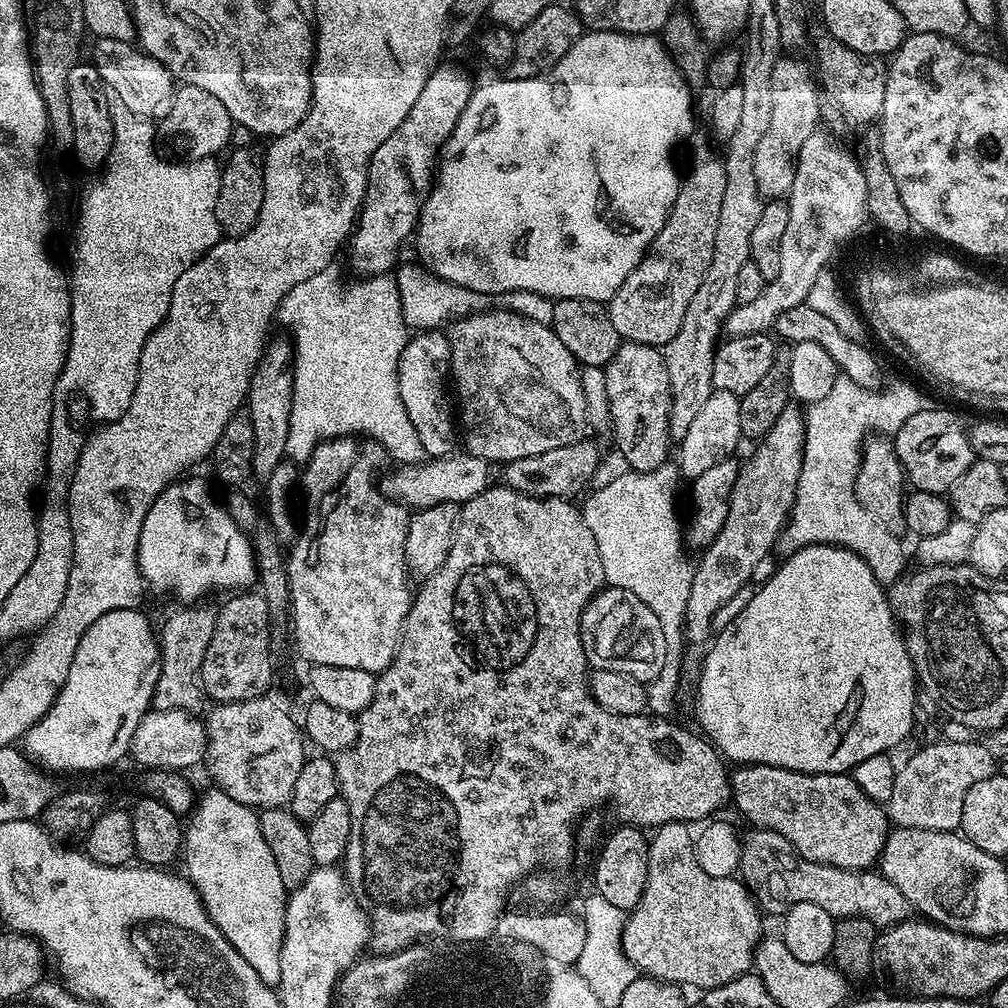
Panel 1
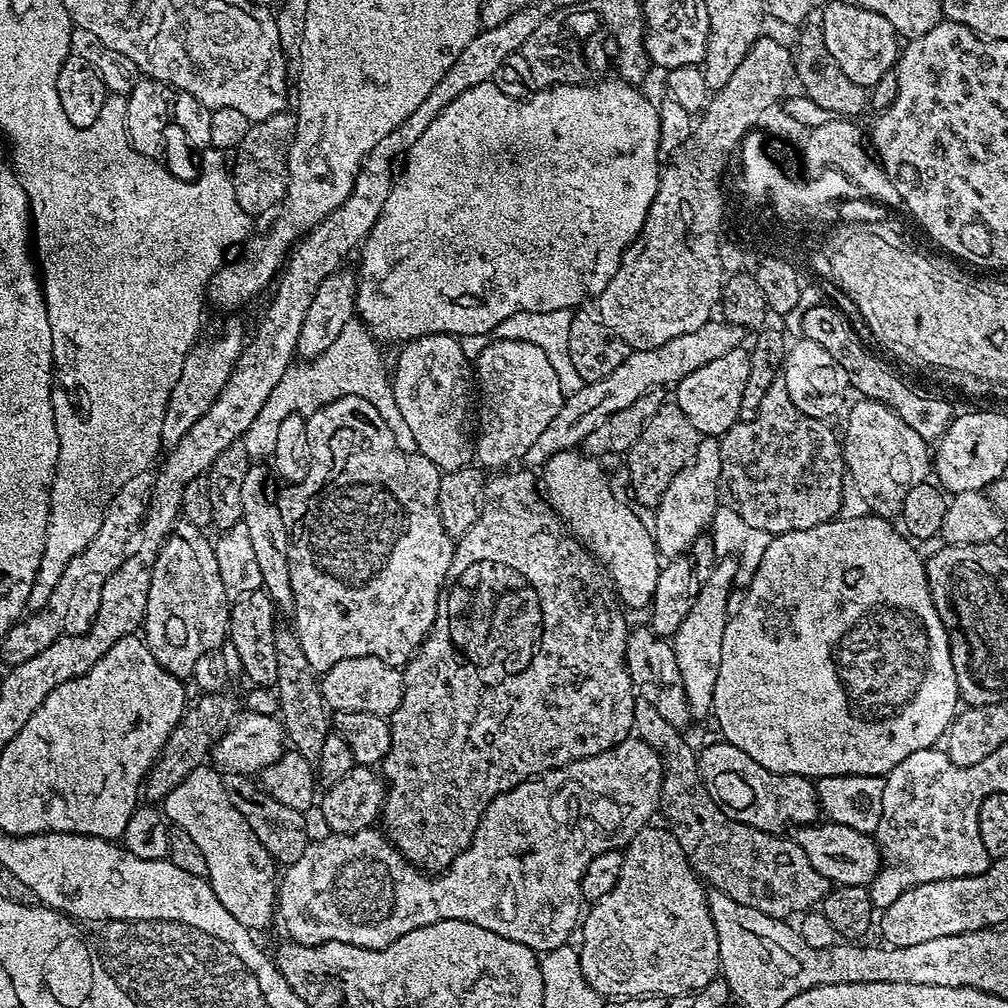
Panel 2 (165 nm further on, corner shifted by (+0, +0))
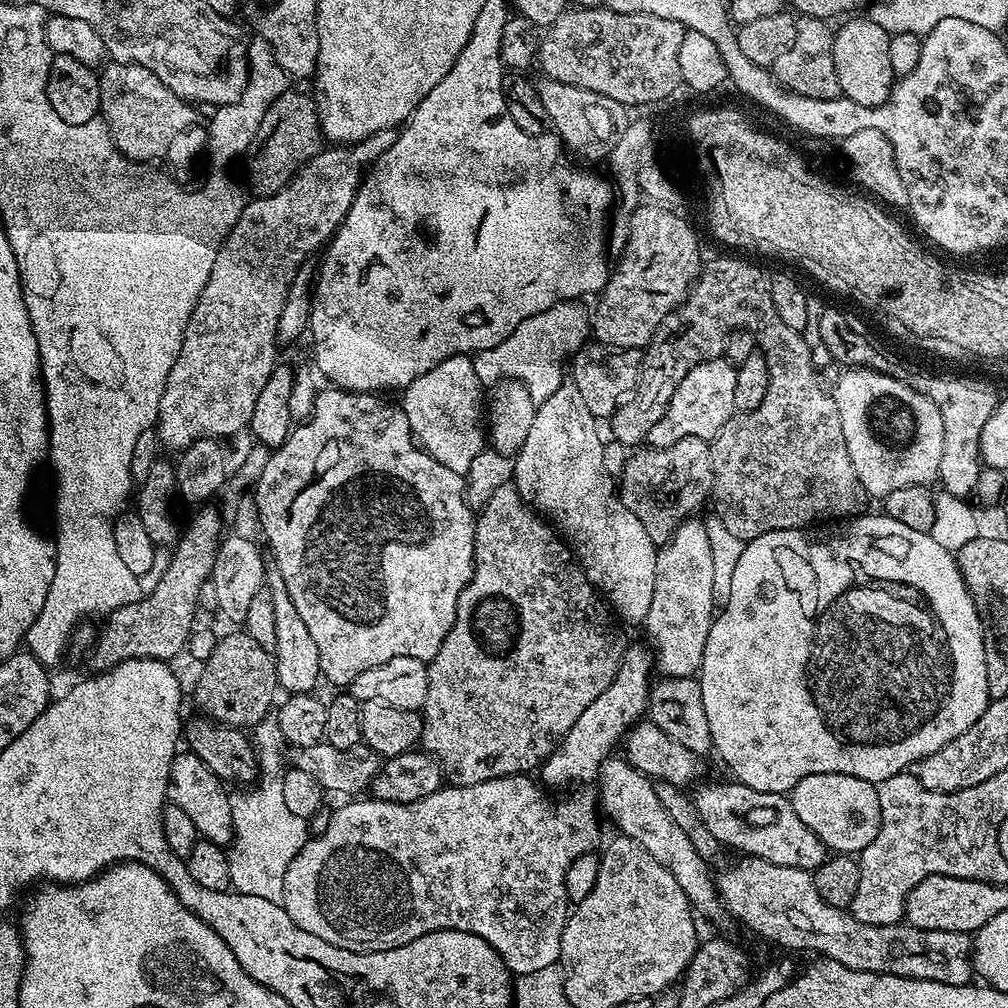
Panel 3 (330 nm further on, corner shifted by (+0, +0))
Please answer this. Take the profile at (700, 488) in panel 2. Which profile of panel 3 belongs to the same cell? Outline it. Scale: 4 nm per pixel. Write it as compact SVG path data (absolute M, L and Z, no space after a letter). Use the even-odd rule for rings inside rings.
M703 519L683 520L666 543L659 545L657 576L644 629L650 638L655 669L663 677L695 677L700 670L706 638L714 619L714 565L710 555L710 534Z

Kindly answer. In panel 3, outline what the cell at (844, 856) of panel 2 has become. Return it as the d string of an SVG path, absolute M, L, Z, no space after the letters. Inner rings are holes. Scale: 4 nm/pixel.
M739 782L731 783L701 783L694 792L694 803L702 822L721 846L740 852L736 854L756 856L778 866L815 870L824 864L830 855L829 850L814 831L798 818L785 793L763 792Z

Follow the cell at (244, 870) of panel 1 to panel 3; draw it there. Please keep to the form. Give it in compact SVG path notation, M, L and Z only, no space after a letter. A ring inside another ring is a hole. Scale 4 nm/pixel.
M181 751L172 760L168 775L167 799L184 811L194 822L197 833L212 844L228 846L232 843L232 802L225 781L209 770L193 752Z

